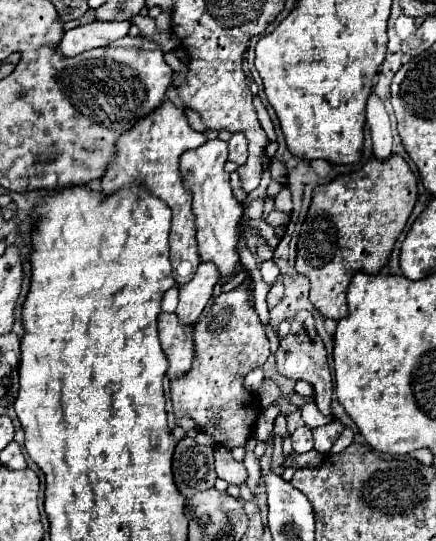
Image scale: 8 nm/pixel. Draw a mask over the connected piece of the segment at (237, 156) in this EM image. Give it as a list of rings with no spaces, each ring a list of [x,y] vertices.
[[[233,133],[229,141],[229,161],[235,161],[237,165],[243,165],[247,161],[247,139],[243,133]]]

